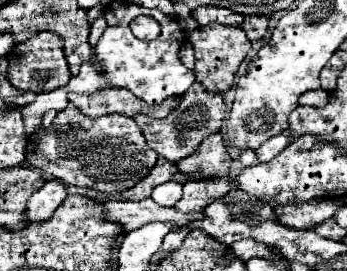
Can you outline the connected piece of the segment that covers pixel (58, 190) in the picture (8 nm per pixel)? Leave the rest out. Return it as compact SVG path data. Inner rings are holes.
M47 181L39 191L35 191L35 195L31 195L31 199L27 201L27 211L25 211L25 219L27 223L43 223L47 219L51 219L51 215L55 213L55 209L67 199L67 191L65 185L59 181Z

